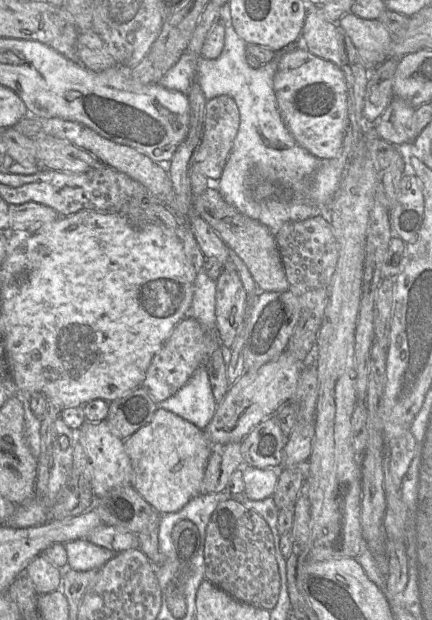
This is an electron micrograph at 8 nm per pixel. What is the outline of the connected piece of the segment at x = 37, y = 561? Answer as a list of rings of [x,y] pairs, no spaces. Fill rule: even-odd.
[[[40,554],[26,567],[24,574],[31,579],[41,596],[60,589],[63,571]]]

